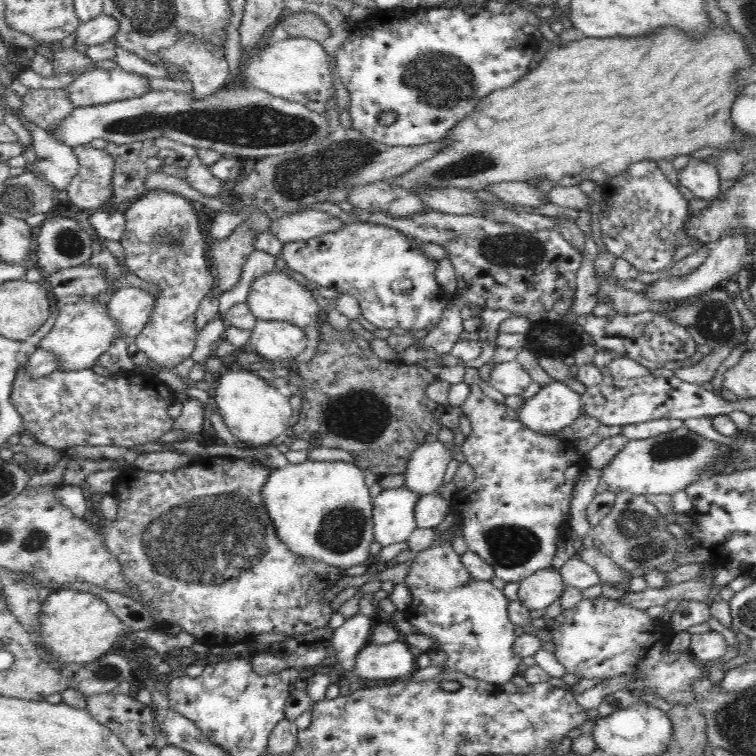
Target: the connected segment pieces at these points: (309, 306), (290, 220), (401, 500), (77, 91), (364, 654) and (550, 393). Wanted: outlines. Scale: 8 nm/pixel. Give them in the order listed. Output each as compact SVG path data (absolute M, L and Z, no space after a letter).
M272 271L262 274L252 282L248 294L247 306L257 320L290 322L303 329L315 325L320 316L319 304L312 292L284 273Z
M310 209L281 217L280 220L272 222L271 232L284 244L311 240L322 234L337 232L344 226L345 224L340 218L332 216L328 212Z
M403 486L384 489L373 498L374 538L382 546L405 542L418 527L415 519L415 502L421 497Z
M116 68L92 69L76 76L65 88L74 106L98 106L127 98L141 97L149 91L148 79Z
M401 639L384 645L369 643L358 654L350 679L403 680L418 669L416 661L411 649Z
M554 381L541 387L531 399L517 409L520 422L540 434L555 434L570 426L583 406L581 395L566 383Z

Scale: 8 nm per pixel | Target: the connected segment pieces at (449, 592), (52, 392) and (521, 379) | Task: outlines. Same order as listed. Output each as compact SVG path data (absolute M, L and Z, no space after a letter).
M436 541L427 549L421 550L407 570L404 584L412 594L410 605L404 610L405 618L416 627L418 634L431 636L444 651L448 660L444 671L460 672L490 684L502 686L521 673L522 657L514 653L512 645L516 642L515 624L508 614L509 600L491 581L474 578L462 564L460 555L452 549L450 541Z
M24 364L13 382L10 402L23 420L23 431L33 434L38 443L64 453L80 446L117 446L131 449L156 442L171 430L174 419L168 414L168 408L176 402L176 396L177 393L170 390L155 374L142 374L136 369L117 371L111 377L101 376L93 369L84 369L56 370L40 378L30 378L25 372Z
M517 359L496 363L489 375L489 385L502 392L504 396L522 394L531 381L530 374Z

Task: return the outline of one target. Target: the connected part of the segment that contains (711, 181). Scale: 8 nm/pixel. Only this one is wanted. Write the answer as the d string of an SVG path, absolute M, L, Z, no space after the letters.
M690 158L688 165L678 170L678 179L679 184L692 191L696 198L708 200L719 196L719 171L702 159Z

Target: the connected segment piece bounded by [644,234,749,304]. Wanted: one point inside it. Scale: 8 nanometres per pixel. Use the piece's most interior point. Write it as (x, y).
(730, 254)

